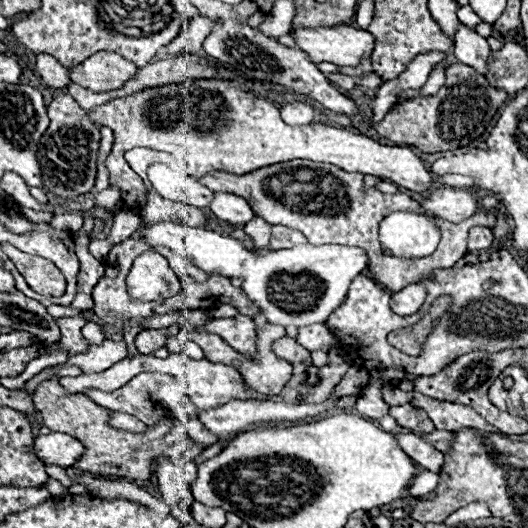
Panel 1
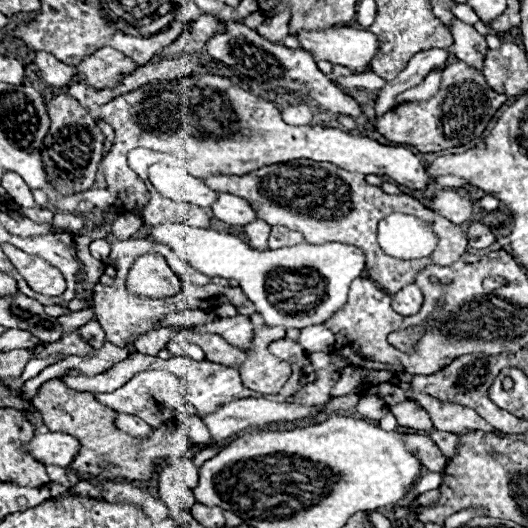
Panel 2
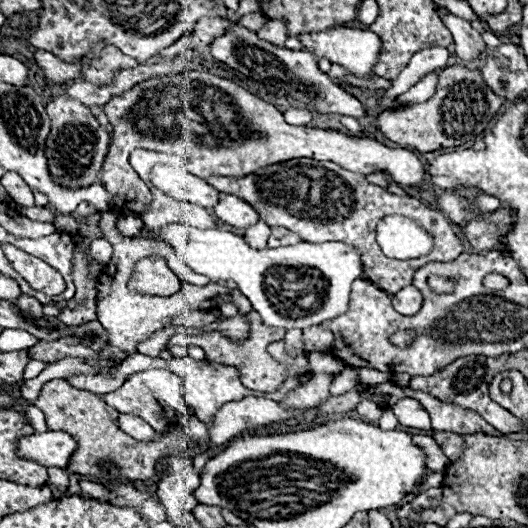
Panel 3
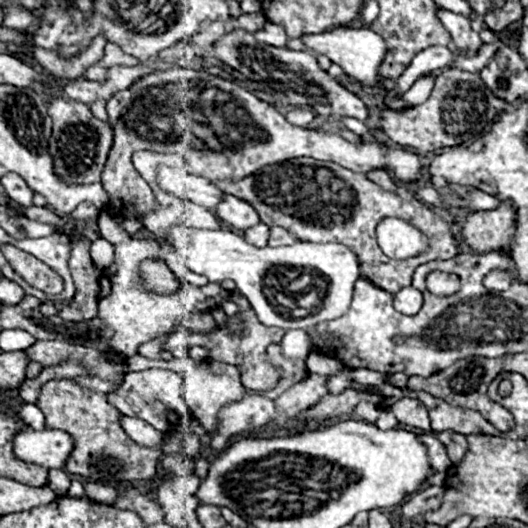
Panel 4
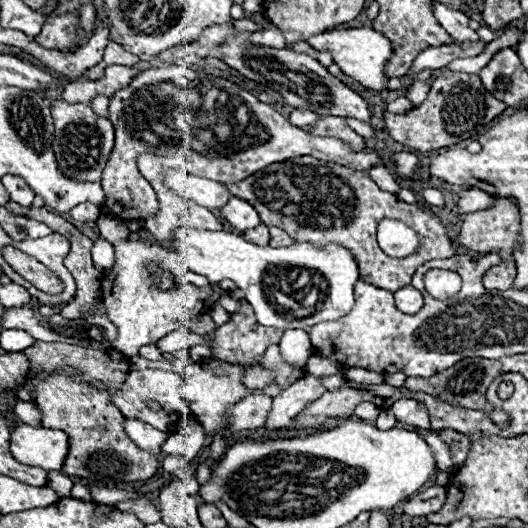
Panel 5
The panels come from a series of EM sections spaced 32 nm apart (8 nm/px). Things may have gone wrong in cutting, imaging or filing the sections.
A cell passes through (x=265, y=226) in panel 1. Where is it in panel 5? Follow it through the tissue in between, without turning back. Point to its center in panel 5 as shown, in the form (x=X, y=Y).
(x=260, y=235)

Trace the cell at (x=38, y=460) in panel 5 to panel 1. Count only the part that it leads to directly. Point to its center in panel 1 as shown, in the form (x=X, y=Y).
(x=58, y=449)

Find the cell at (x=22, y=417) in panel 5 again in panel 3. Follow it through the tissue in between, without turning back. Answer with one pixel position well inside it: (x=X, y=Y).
(x=34, y=416)

